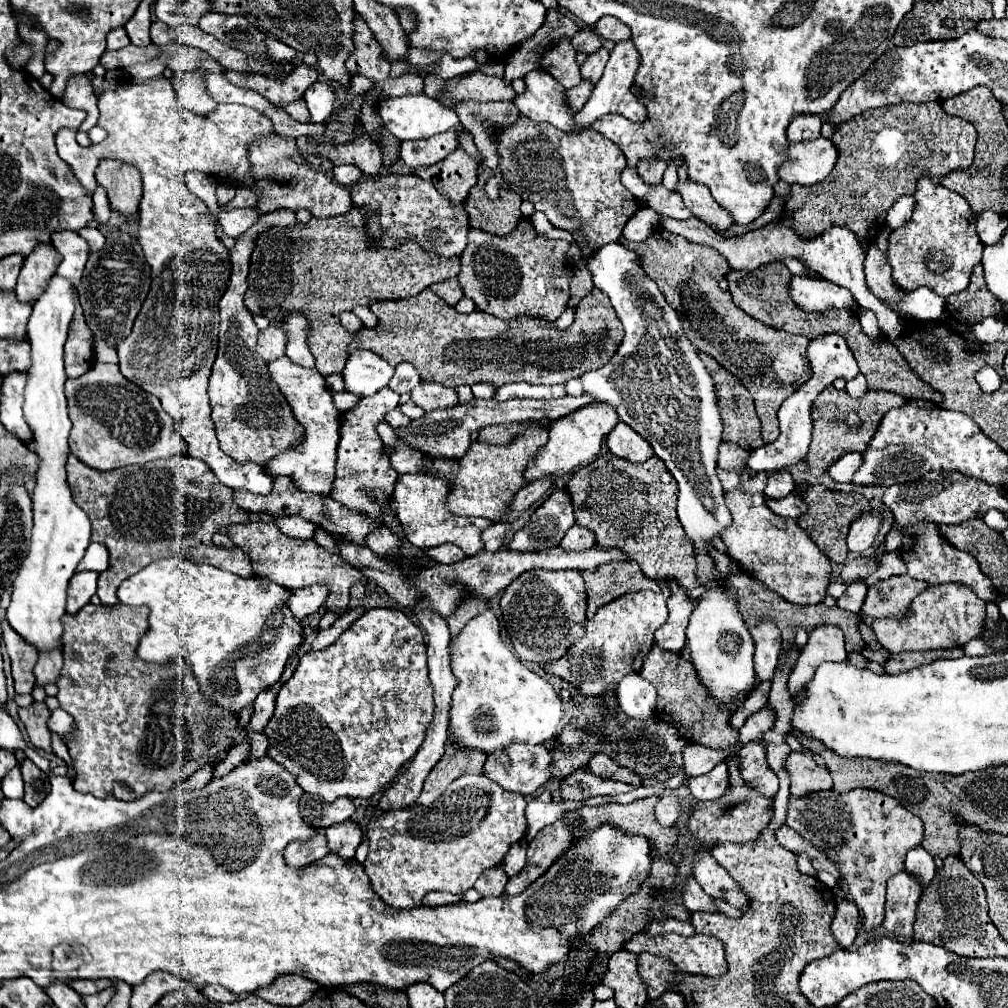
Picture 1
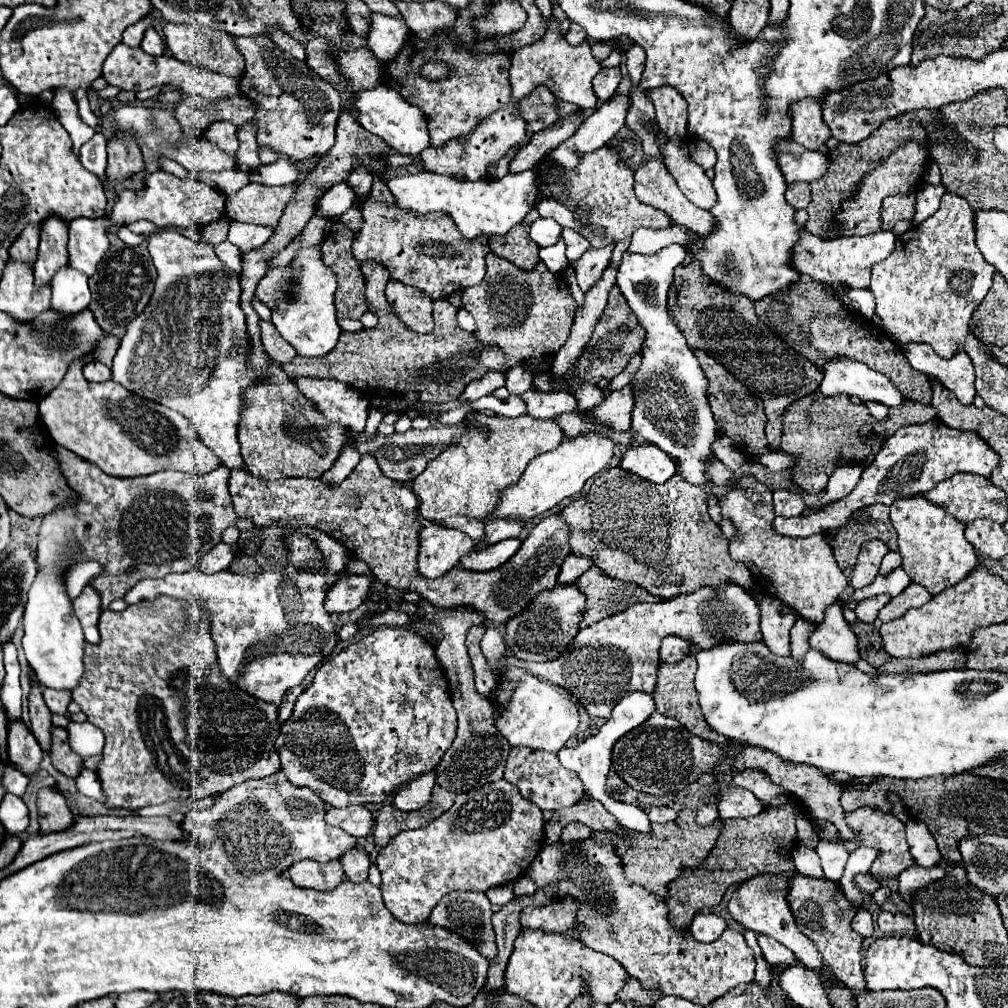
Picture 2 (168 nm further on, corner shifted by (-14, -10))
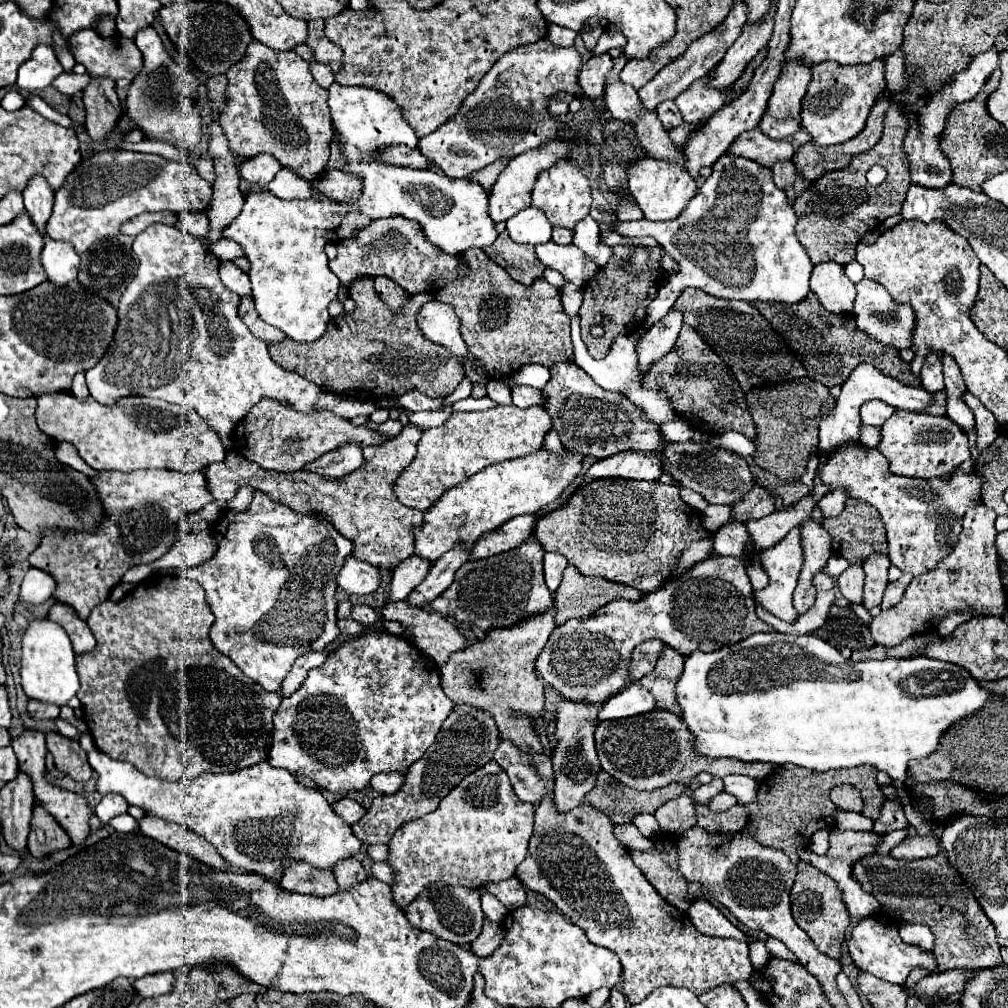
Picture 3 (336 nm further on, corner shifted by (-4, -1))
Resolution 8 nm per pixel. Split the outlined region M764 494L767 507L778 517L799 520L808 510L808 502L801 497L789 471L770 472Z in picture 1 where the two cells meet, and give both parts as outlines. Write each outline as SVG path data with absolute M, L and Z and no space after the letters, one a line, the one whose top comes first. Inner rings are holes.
M789 471L770 472L764 494L768 499L784 499L792 492L798 491L795 480Z
M798 491L790 493L784 499L768 499L765 503L771 512L778 517L799 520L808 510L808 502L805 502Z

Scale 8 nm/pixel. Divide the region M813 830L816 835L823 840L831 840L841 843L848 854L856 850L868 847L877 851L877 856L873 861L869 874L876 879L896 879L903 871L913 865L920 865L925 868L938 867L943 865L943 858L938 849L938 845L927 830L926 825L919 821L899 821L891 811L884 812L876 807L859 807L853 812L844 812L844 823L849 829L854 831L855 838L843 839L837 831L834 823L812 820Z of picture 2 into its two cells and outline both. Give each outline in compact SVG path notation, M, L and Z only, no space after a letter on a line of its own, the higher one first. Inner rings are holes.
M866 806L859 807L853 812L844 812L844 823L854 831L855 838L853 839L841 838L841 834L837 831L834 823L814 820L812 820L812 823L813 830L820 839L841 843L848 854L863 847L874 848L877 851L877 856L868 873L878 880L899 878L903 871L916 865L906 838L906 824L899 821L891 811L884 812L876 809L876 807Z
M907 821L906 838L910 853L915 858L917 865L925 868L943 865L943 858L938 845L923 822Z

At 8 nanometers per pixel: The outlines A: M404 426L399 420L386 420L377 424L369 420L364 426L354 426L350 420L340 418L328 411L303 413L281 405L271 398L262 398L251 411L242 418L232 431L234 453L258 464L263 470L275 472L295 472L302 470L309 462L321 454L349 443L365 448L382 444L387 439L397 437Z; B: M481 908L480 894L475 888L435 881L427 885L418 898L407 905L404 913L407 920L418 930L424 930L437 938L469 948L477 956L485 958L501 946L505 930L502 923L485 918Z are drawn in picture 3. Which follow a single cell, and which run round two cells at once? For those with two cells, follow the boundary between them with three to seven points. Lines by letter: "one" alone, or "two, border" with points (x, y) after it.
A: two, border (364, 426), (366, 425), (388, 438)
B: two, border (485, 918), (480, 926), (480, 933), (470, 943), (469, 947)

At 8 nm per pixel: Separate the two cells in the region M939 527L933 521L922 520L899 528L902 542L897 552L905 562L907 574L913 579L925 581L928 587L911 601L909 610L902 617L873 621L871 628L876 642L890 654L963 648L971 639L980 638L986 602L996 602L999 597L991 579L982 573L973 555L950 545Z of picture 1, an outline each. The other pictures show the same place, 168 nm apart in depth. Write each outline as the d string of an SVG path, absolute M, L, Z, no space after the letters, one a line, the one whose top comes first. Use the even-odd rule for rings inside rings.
M922 520L899 528L902 533L902 542L897 552L905 562L907 574L913 579L925 581L928 586L947 582L969 585L969 588L981 599L986 602L996 602L998 593L995 592L991 579L982 573L973 555L950 545L949 541L944 539L939 527L933 521Z
M947 582L930 585L911 601L902 617L875 619L871 628L876 642L888 653L931 651L964 647L971 639L980 638L985 621L986 601L978 597L969 585Z

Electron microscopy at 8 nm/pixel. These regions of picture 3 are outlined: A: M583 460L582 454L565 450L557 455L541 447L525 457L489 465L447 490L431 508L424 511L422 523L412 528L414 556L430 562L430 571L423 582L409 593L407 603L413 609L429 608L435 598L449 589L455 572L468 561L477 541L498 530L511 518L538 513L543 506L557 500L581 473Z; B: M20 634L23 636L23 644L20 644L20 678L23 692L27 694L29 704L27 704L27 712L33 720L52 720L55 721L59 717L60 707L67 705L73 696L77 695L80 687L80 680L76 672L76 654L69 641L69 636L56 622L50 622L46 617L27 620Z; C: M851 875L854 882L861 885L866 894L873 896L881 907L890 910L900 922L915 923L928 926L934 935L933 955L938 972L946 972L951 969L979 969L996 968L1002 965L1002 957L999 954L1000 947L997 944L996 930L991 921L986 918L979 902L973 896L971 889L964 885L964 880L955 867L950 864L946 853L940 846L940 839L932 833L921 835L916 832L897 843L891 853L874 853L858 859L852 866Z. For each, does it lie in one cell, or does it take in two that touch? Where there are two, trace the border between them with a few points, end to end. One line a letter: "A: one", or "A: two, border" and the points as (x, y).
A: two, border (467, 555), (464, 548), (457, 544), (452, 549), (445, 551), (430, 565)
B: two, border (29, 701), (36, 700), (43, 704), (55, 704), (59, 707)
C: two, border (942, 852), (940, 851), (930, 857), (912, 859), (896, 858), (890, 853)

